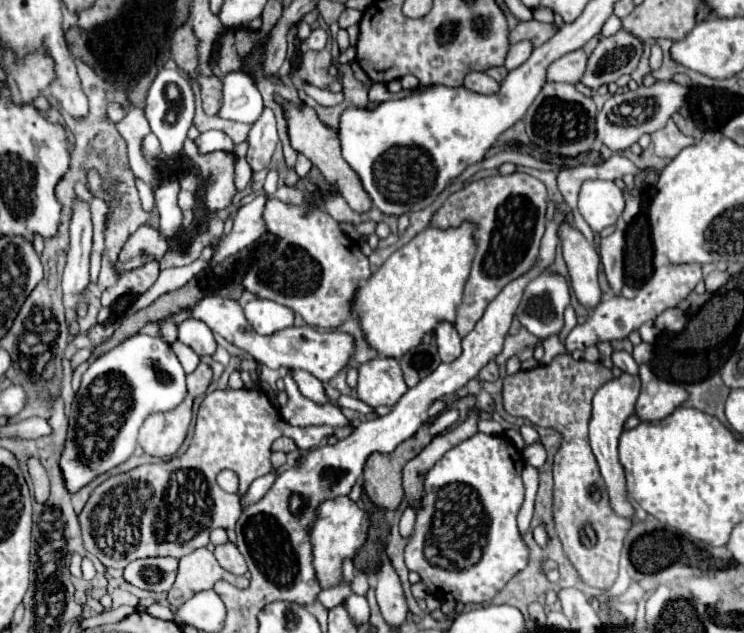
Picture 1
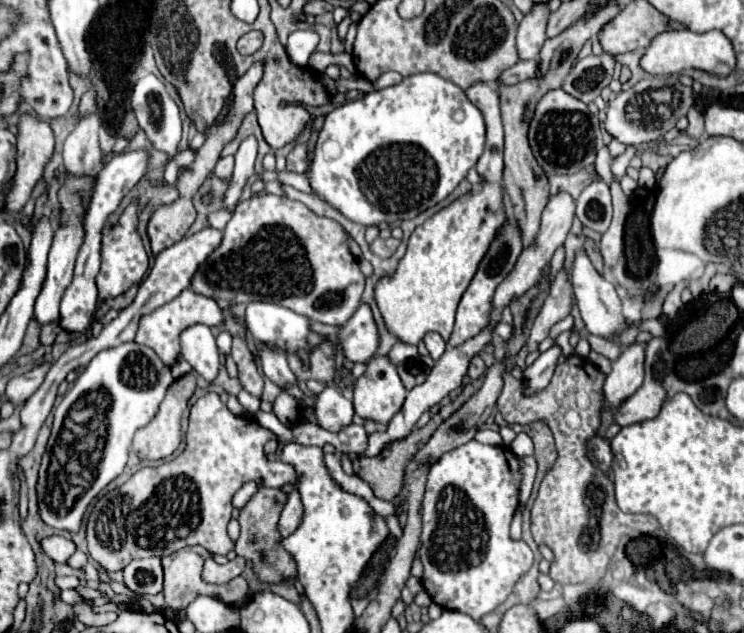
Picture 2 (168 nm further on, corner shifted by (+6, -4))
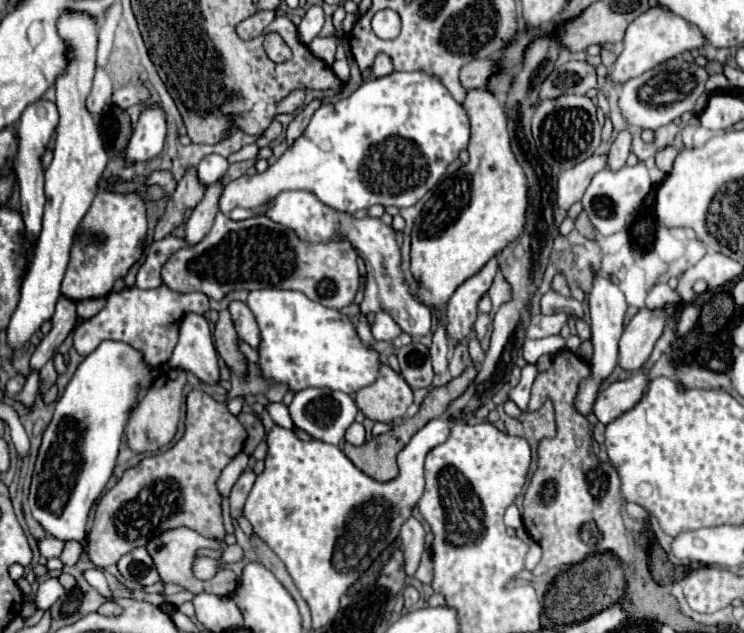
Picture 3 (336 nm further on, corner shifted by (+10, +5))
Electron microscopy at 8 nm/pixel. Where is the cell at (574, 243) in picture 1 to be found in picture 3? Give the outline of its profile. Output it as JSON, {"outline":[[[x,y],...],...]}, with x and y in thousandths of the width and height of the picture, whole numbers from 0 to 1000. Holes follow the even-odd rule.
{"outline":[[[801,434],[796,460],[790,466],[790,479],[793,479],[793,498],[796,498],[796,545],[798,545],[798,561],[793,567],[793,596],[782,599],[777,605],[777,624],[772,630],[772,646],[790,659],[796,637],[812,605],[812,599],[825,586],[825,580],[831,577],[831,539],[836,529],[836,517],[839,517],[839,498],[841,498],[841,472],[839,463],[831,457],[831,450],[825,450],[815,434]]]}

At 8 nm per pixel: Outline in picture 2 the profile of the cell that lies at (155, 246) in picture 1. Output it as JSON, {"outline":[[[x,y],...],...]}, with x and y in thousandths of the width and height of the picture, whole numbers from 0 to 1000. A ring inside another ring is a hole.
{"outline":[[[242,310],[237,319],[226,325],[215,325],[204,335],[202,351],[196,357],[204,401],[212,404],[226,389],[237,385],[250,373],[255,357],[263,348],[261,325],[255,329],[255,313]]]}

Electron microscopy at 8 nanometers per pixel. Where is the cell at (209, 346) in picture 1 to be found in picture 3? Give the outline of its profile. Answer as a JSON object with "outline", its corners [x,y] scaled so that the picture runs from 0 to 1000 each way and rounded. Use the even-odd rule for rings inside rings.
{"outline":[[[253,494],[242,510],[242,532],[223,573],[226,580],[247,583],[263,592],[272,605],[293,605],[293,558],[288,551],[285,526],[274,498]]]}

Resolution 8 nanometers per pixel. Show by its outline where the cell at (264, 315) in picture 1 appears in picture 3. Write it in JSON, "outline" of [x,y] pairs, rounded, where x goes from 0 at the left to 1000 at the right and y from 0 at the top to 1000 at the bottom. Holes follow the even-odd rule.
{"outline":[[[349,457],[336,460],[333,485],[349,520],[347,583],[363,605],[384,605],[401,621],[414,611],[441,611],[460,621],[478,621],[500,608],[511,592],[511,558],[489,545],[468,498],[414,472],[403,460]]]}

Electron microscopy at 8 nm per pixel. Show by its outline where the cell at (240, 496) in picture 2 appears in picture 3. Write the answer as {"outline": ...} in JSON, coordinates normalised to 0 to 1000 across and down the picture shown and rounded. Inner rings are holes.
{"outline":[[[325,712],[325,716],[320,716],[320,719],[301,738],[301,744],[296,747],[293,763],[290,763],[296,782],[301,782],[301,785],[309,782],[309,769],[317,763],[320,750],[331,741],[331,735],[333,735],[333,719]]]}

